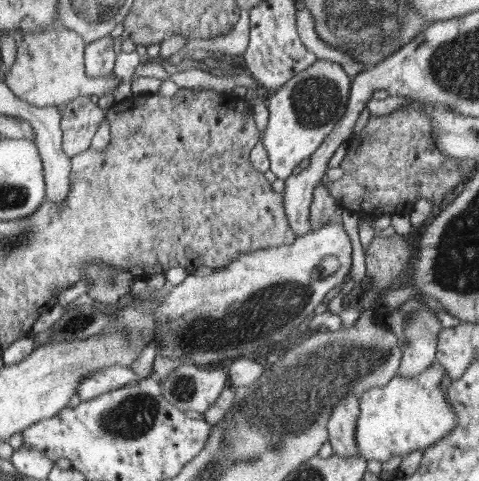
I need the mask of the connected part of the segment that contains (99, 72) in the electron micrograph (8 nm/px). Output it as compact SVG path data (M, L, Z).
M107 35L86 44L86 74L90 77L107 76L115 67L115 41Z

